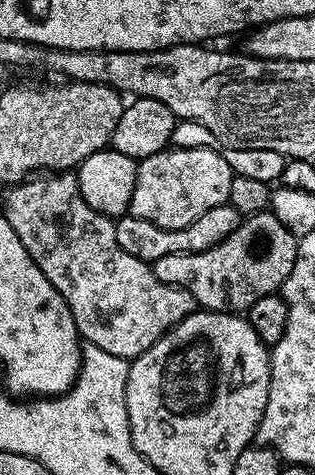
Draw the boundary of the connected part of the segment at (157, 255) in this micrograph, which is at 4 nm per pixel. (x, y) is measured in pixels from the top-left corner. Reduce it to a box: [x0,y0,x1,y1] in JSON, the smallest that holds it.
[114,202,244,265]

